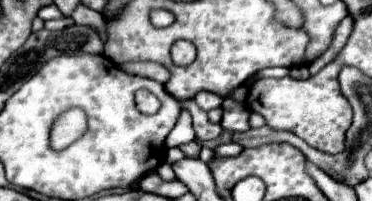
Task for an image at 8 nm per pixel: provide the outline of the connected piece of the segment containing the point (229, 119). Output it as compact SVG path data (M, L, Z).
M231 98L224 99L222 103L223 115L220 126L230 132L246 132L250 130L250 108L244 103L237 102Z

